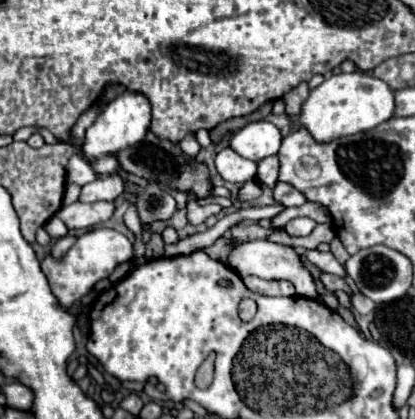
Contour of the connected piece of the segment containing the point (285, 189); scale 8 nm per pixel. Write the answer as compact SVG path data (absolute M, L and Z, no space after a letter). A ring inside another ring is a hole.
M277 183L273 189L273 195L275 195L277 203L281 203L283 207L297 207L307 201L305 195L301 191L297 191L295 187L291 187L289 183Z

